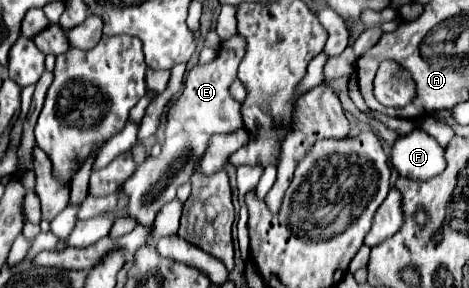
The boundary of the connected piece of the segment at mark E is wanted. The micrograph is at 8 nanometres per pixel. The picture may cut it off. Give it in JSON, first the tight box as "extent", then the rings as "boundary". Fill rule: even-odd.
{"extent":[122,35,244,225],"boundary":[[[236,35],[220,47],[218,57],[212,63],[196,65],[192,71],[186,73],[186,87],[168,111],[166,141],[162,145],[160,157],[152,159],[150,163],[144,161],[136,169],[136,173],[122,185],[122,193],[130,197],[130,203],[128,203],[130,215],[136,217],[140,225],[152,225],[160,207],[166,201],[172,201],[176,197],[176,189],[182,183],[190,181],[192,173],[196,171],[198,159],[202,157],[212,133],[236,131],[242,127],[240,103],[228,91],[230,83],[234,81],[236,65],[240,65],[242,57],[244,57],[244,41],[240,35]],[[156,183],[160,183],[162,189],[156,197],[152,197],[152,189]]]}

